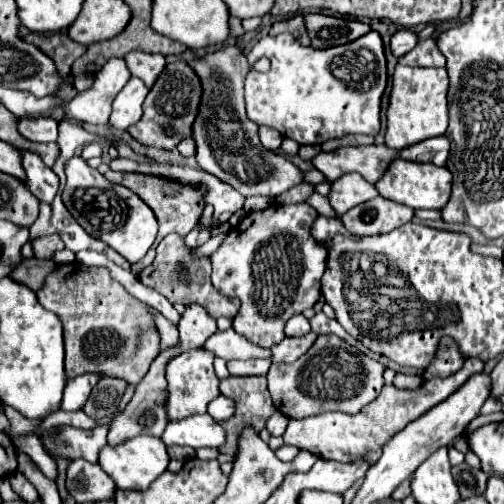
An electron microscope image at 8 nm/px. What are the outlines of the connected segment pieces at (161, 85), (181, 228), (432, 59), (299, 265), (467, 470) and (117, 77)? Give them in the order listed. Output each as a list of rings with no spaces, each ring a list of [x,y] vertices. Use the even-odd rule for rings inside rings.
[[[180,60],[168,62],[162,74],[156,78],[154,86],[150,88],[150,94],[144,100],[144,114],[140,122],[128,128],[128,132],[146,146],[172,150],[182,138],[192,136],[192,122],[198,112],[200,94],[202,94],[202,88],[194,70],[186,62],[180,62]]]
[[[108,170],[104,174],[104,178],[108,178],[114,184],[122,184],[122,186],[130,188],[134,194],[138,194],[152,208],[152,212],[156,214],[156,220],[160,224],[160,232],[158,232],[156,242],[162,242],[162,238],[168,236],[170,232],[176,232],[178,236],[184,238],[196,226],[196,222],[198,222],[198,218],[200,218],[200,214],[202,214],[202,210],[206,206],[204,194],[198,188],[180,184],[180,182],[164,178],[164,176],[148,176],[148,174],[138,174],[138,172],[114,172],[114,170]]]
[[[432,38],[426,40],[418,40],[416,48],[412,48],[412,52],[404,54],[402,58],[398,58],[398,64],[404,66],[446,66],[444,54],[438,50],[436,42]]]
[[[272,204],[262,212],[252,212],[242,218],[238,226],[234,226],[222,244],[210,254],[212,262],[212,284],[224,296],[238,296],[242,306],[234,318],[234,330],[246,336],[252,344],[270,349],[274,344],[284,340],[284,324],[306,308],[312,308],[320,296],[320,278],[326,268],[326,248],[318,244],[312,234],[310,226],[318,218],[316,210],[308,204]]]
[[[466,462],[452,466],[452,476],[456,480],[456,486],[458,486],[462,498],[470,498],[470,496],[478,496],[478,494],[486,492],[488,476],[482,470],[470,468]]]
[[[124,58],[108,60],[96,74],[96,82],[88,92],[78,94],[74,100],[64,104],[66,114],[86,124],[108,124],[112,100],[130,80],[130,70]]]

